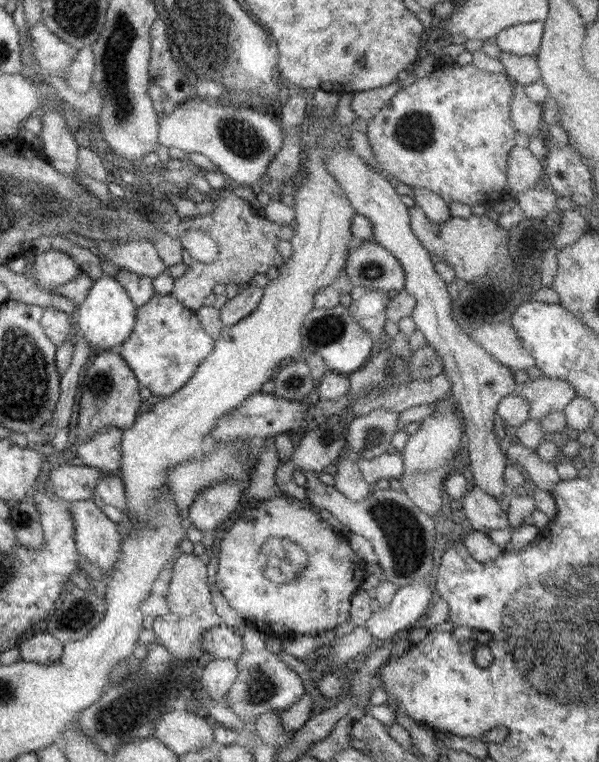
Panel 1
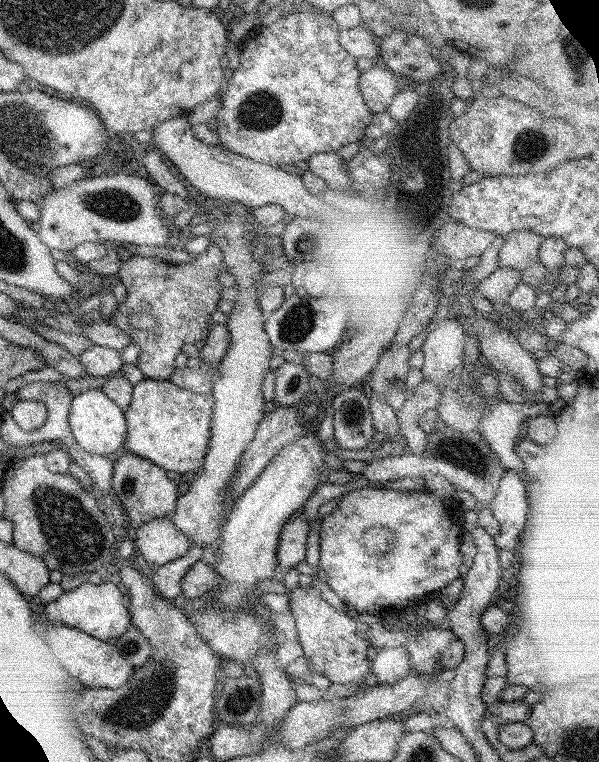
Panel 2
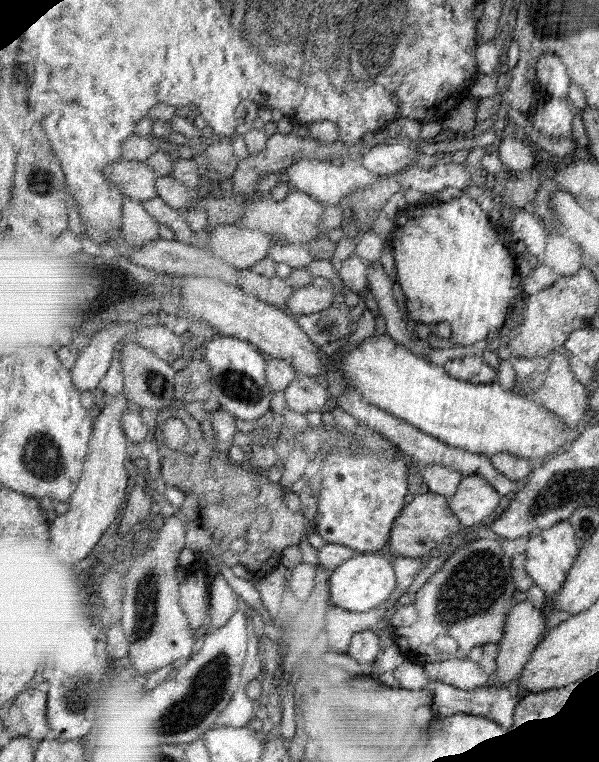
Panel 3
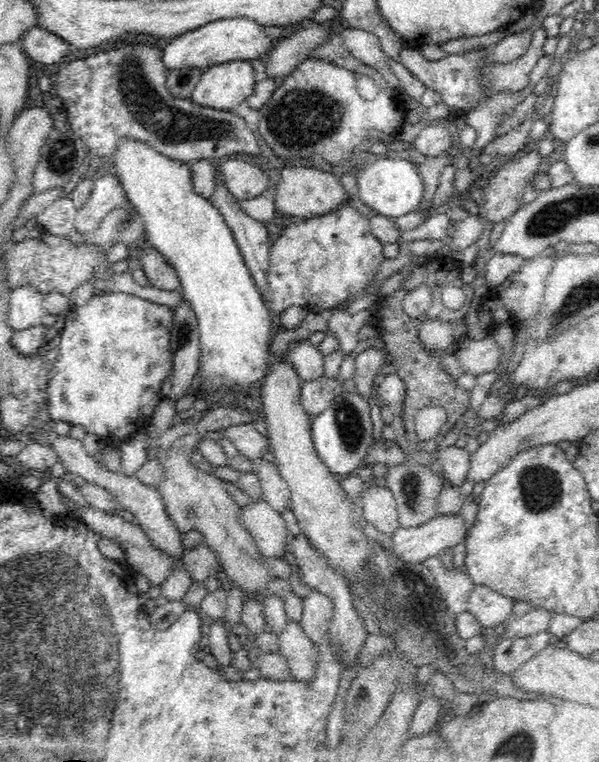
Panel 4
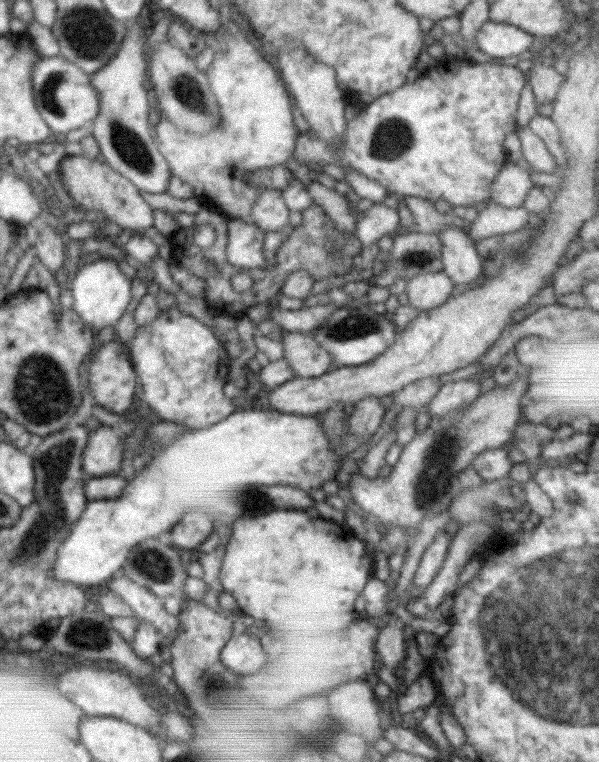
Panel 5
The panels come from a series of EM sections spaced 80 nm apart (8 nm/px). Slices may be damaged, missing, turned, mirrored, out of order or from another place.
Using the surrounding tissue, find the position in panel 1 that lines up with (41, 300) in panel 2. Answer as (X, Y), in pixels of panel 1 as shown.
(123, 175)

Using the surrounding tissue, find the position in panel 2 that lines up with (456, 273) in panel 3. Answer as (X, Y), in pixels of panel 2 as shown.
(389, 549)

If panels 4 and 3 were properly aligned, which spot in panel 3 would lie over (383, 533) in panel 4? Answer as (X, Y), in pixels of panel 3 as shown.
(136, 323)

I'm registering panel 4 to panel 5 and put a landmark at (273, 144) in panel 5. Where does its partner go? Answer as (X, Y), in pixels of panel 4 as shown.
(537, 366)

